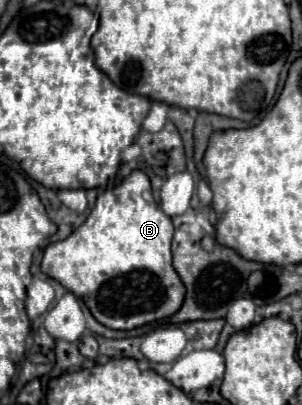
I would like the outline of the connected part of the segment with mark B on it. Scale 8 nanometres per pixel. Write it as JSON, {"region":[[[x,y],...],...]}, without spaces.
{"region":[[[132,171],[120,185],[98,195],[88,219],[70,237],[46,247],[42,257],[42,273],[80,297],[98,323],[110,329],[136,329],[174,315],[184,301],[186,287],[172,265],[172,233],[174,227],[170,217],[152,197],[150,179],[142,171]]]}

